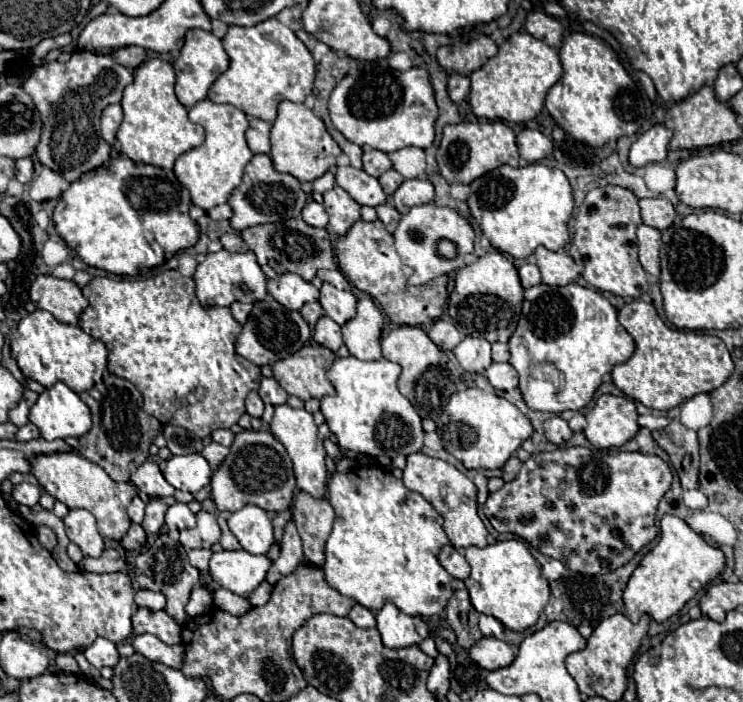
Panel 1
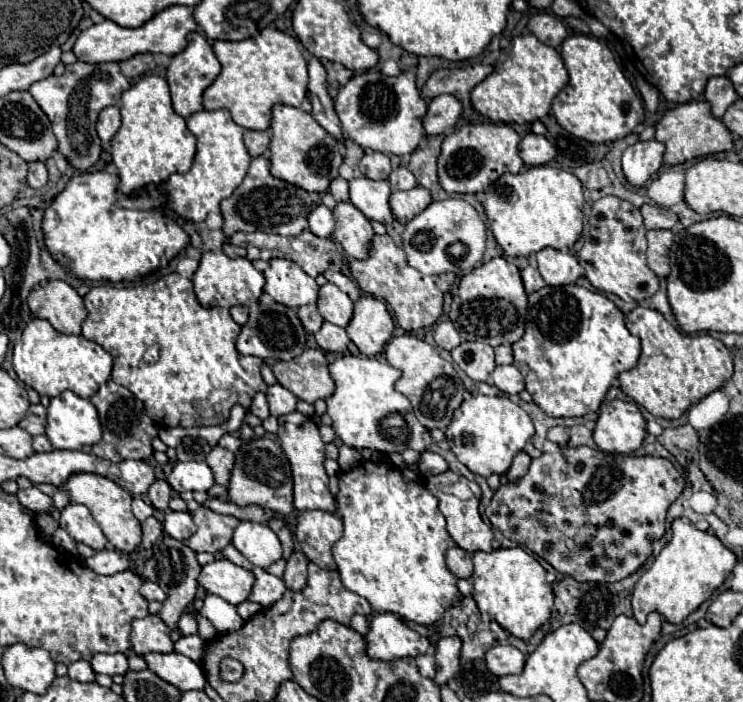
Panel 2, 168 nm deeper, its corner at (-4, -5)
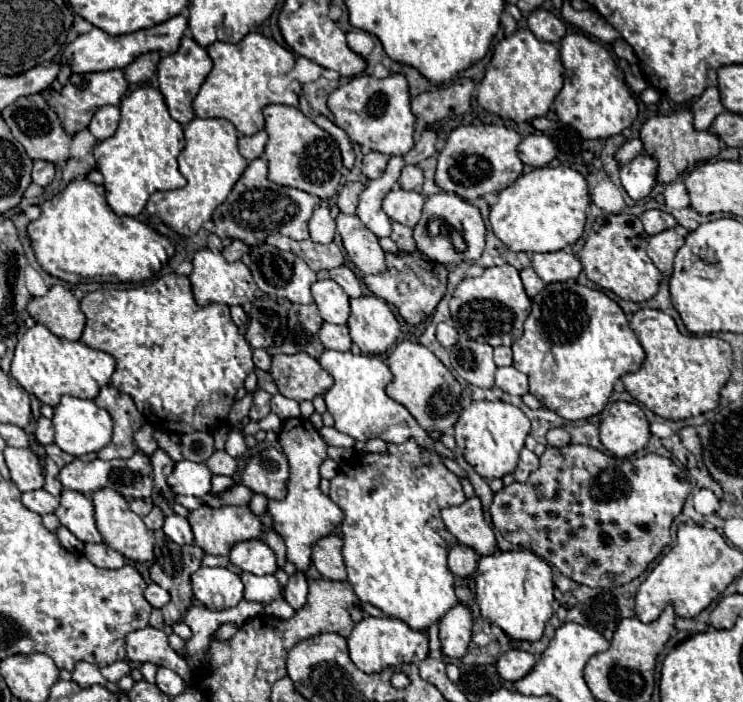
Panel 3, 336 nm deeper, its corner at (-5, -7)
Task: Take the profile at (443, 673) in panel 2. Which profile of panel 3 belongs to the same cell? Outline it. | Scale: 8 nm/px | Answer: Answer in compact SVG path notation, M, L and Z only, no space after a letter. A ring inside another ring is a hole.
M456 604L440 620L442 652L450 658L462 658L472 638L472 612L466 604Z

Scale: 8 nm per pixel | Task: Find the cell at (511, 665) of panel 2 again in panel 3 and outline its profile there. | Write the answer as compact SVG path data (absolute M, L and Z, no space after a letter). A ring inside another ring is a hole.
M510 650L510 652L506 652L506 654L500 656L496 668L498 668L498 674L504 680L516 682L516 680L524 678L534 668L534 664L536 664L536 658L530 652Z

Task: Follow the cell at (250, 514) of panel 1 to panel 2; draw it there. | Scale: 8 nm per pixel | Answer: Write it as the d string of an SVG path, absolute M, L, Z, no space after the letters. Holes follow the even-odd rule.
M243 520L235 528L233 546L253 564L259 568L267 568L281 558L281 542L277 534L261 522Z

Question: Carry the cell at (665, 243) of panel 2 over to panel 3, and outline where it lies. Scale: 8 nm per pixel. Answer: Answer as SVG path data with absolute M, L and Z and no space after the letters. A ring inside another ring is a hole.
M664 230L650 238L648 256L660 272L670 272L674 266L674 256L682 244L684 238L680 238L674 230Z

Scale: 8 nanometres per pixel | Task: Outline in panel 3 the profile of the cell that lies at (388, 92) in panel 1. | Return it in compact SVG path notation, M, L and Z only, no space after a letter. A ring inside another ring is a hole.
M370 74L353 77L344 86L338 86L328 96L328 108L334 114L336 126L340 126L348 138L362 148L382 152L388 156L402 156L414 146L414 114L410 112L408 82L402 74L388 78L374 78Z

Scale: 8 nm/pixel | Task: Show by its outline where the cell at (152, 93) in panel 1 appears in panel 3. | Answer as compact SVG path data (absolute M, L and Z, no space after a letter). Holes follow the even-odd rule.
M138 88L120 102L120 124L110 140L94 146L98 170L104 176L104 190L110 208L120 216L138 216L156 190L176 190L186 184L178 170L178 154L184 148L182 126L170 118L164 96L156 88Z

